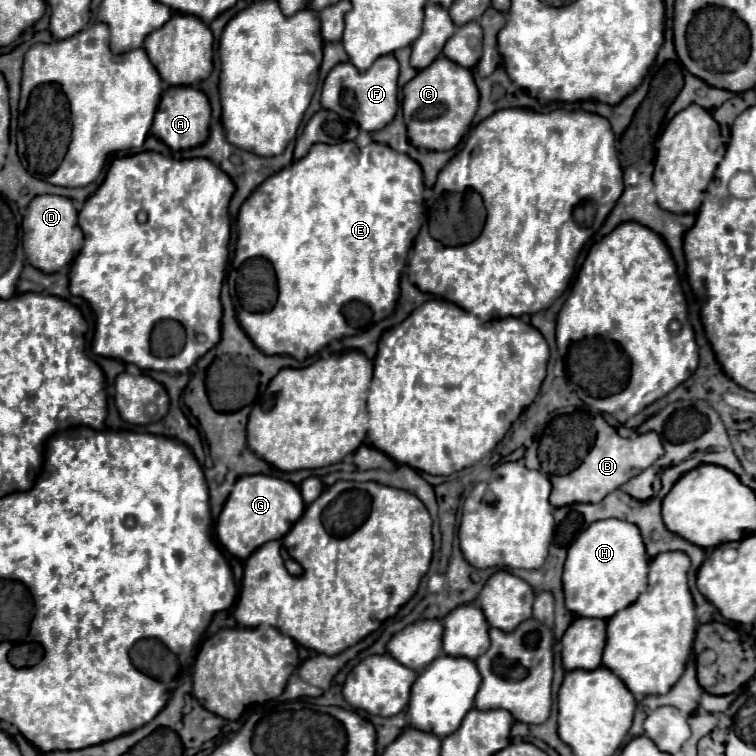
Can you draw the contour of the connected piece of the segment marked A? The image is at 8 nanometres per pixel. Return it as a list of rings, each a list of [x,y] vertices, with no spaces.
[[[169,86],[161,94],[161,102],[155,112],[151,134],[161,138],[171,150],[187,150],[207,140],[209,118],[211,118],[211,106],[209,106],[207,96],[201,90],[193,86]]]

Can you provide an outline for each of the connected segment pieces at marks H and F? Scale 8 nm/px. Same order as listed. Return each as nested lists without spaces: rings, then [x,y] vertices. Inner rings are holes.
[[[619,518],[597,520],[583,530],[569,548],[563,572],[565,604],[575,616],[607,620],[615,612],[633,604],[645,590],[647,566],[649,558],[641,530],[635,524]]]
[[[393,54],[379,56],[373,62],[373,66],[365,72],[357,70],[351,62],[341,62],[325,78],[321,106],[337,112],[341,116],[341,106],[345,106],[345,102],[351,102],[349,106],[353,112],[353,120],[359,124],[361,130],[365,130],[365,132],[381,130],[385,124],[389,124],[393,120],[393,116],[397,112],[397,76],[399,76],[399,62]]]

